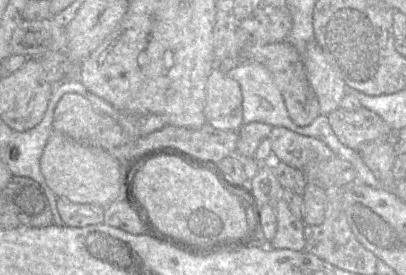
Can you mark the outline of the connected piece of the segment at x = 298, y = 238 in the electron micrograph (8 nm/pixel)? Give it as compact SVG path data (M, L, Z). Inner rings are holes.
M281 197L273 206L277 218L277 232L270 241L270 246L273 249L305 250L303 221L293 215L288 204Z

